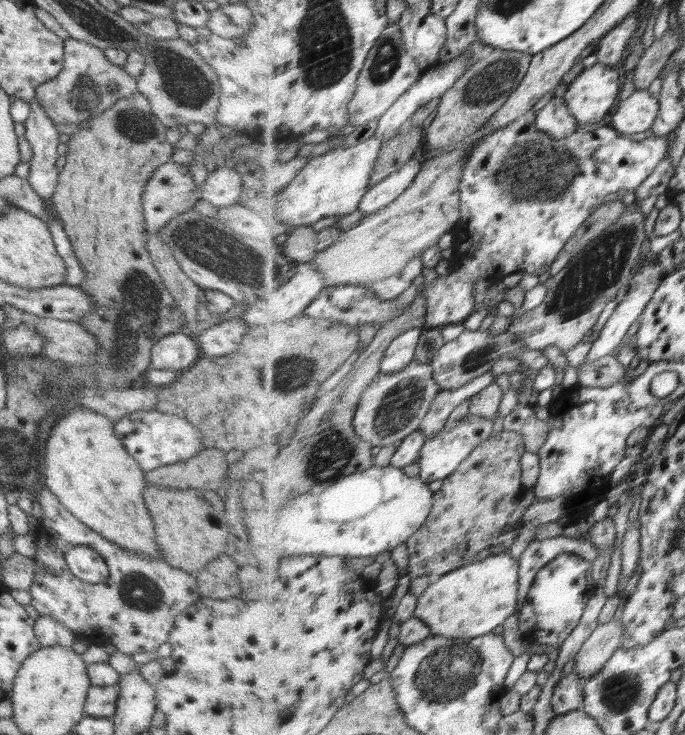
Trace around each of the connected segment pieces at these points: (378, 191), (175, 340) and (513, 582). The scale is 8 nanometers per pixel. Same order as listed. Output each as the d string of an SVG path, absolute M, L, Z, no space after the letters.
M420 155L412 159L396 174L392 174L378 186L369 189L369 194L361 202L359 210L364 216L370 216L387 206L390 206L401 194L404 194L423 170L424 158Z
M188 332L172 333L151 348L151 367L181 372L195 364L201 354L198 342Z
M512 551L491 555L433 579L419 597L415 617L425 620L433 628L432 636L478 639L494 632L498 626L504 626L510 616L517 615L520 588L521 563L514 558Z

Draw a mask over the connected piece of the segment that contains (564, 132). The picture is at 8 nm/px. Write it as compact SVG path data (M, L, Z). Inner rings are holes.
M555 98L538 114L537 127L542 132L551 134L554 138L562 140L576 134L579 120L572 115L565 98Z

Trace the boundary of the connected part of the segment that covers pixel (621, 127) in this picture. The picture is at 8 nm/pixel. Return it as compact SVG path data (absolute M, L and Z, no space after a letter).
M640 90L620 102L613 113L613 127L625 135L649 134L661 114L661 100L650 90Z

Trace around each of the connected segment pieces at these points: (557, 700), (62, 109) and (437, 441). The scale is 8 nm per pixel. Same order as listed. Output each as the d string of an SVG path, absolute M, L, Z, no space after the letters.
M577 670L562 678L552 697L552 706L556 716L562 716L569 712L584 707L586 700L587 682Z
M69 37L64 41L63 52L64 63L60 74L58 74L56 78L46 82L46 84L40 84L35 91L36 103L42 106L42 109L46 111L46 114L54 123L79 126L82 121L99 115L108 108L112 108L114 102L122 100L122 98L128 98L132 96L134 92L138 92L137 79L126 74L126 72L122 70L122 67L110 64L110 62L104 58L104 51L100 51L100 48Z
M472 399L463 402L450 415L446 426L442 432L435 437L430 437L421 452L420 476L427 483L436 482L436 480L444 480L452 476L461 464L480 446L484 444L494 432L494 419L490 417L472 415L471 406Z

